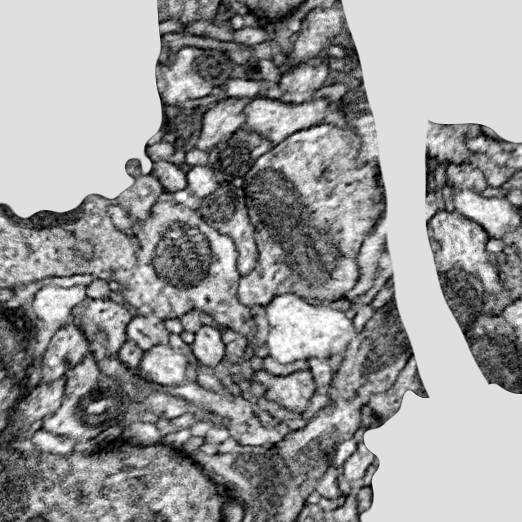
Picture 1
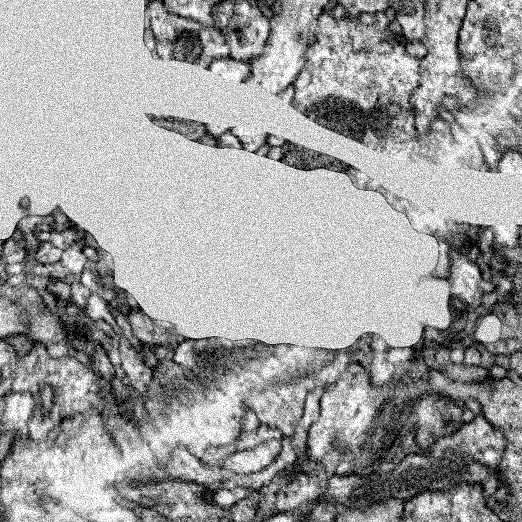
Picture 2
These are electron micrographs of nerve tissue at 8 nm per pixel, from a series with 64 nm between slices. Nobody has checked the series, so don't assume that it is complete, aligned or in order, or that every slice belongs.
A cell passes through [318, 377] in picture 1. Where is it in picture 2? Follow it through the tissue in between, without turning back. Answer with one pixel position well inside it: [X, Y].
[148, 332]

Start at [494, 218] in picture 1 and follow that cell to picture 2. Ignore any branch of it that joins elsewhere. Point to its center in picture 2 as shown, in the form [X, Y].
[243, 463]

